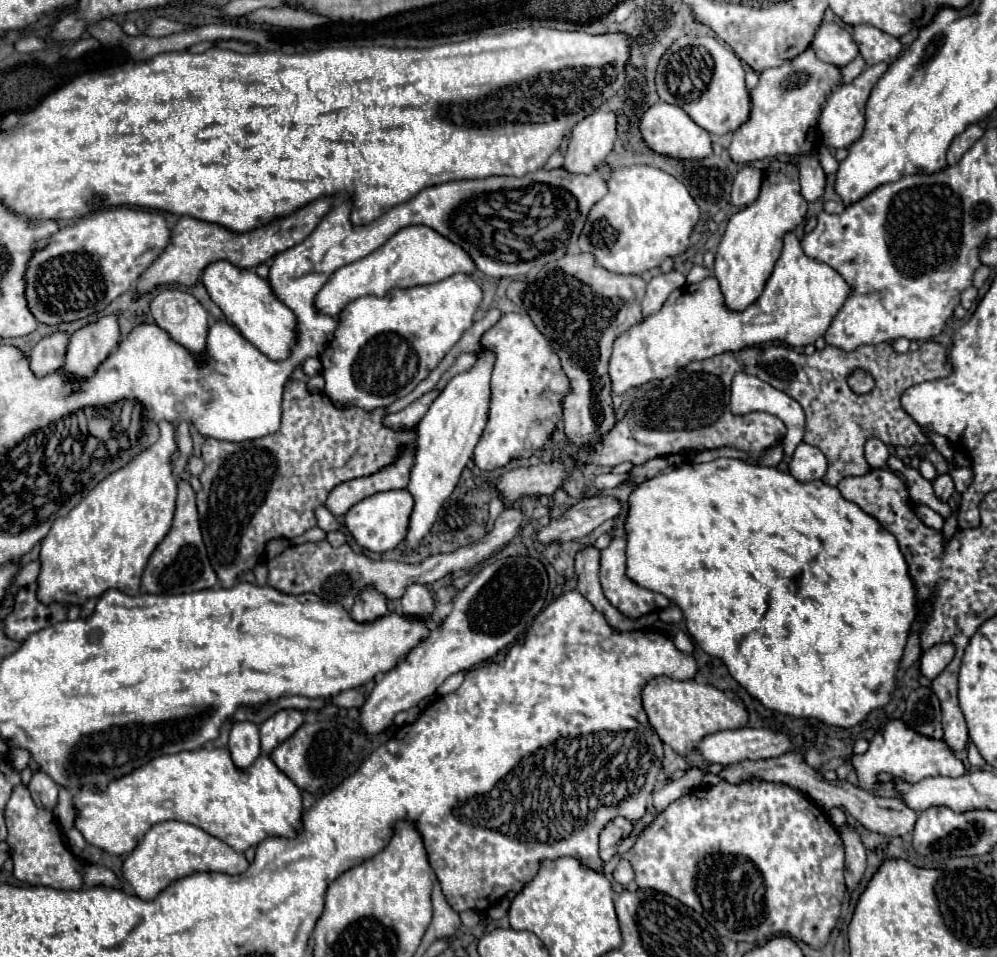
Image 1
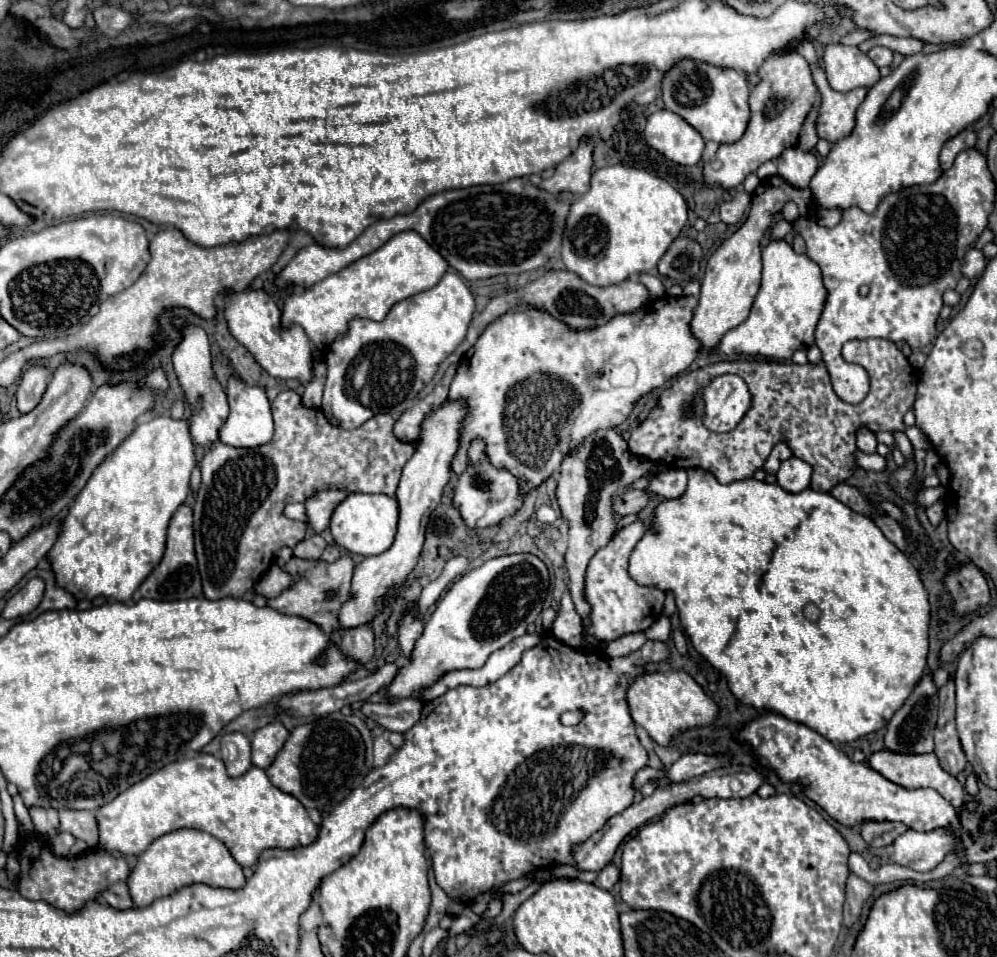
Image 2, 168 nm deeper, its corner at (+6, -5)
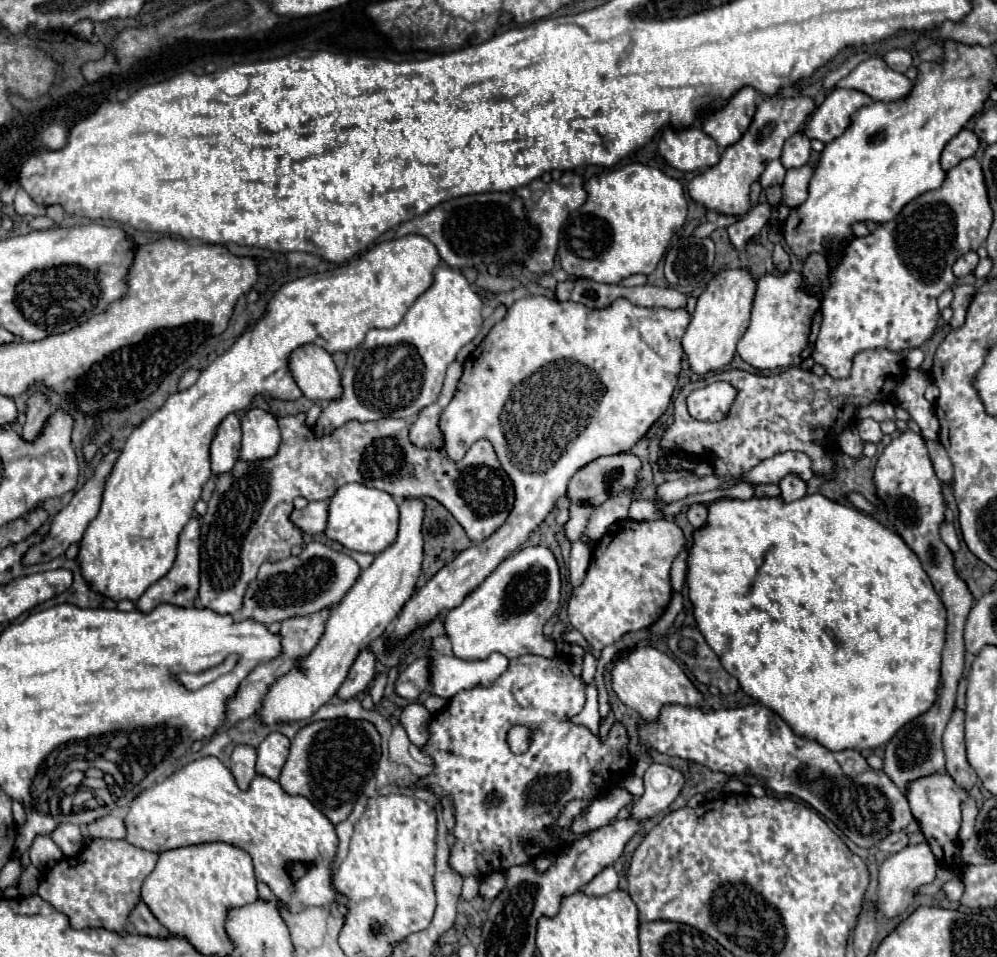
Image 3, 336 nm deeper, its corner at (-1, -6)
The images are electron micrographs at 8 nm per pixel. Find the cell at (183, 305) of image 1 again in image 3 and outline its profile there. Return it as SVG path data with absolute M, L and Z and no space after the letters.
M229 413L217 427L211 447L209 447L209 457L211 457L211 469L213 473L229 471L233 463L239 457L239 443L241 443L241 425L235 413Z

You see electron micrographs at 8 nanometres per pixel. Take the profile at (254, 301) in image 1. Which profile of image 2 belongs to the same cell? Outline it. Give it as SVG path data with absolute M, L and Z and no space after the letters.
M246 290L242 294L228 294L228 304L224 308L224 316L230 328L230 334L244 344L256 358L256 362L274 378L282 380L298 380L300 384L308 384L314 378L312 368L312 350L314 346L306 338L300 326L292 326L290 330L282 330L280 326L280 308L264 290Z

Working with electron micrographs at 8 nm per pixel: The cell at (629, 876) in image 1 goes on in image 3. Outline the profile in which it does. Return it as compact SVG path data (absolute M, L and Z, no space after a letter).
M605 867L593 881L583 887L585 895L607 895L619 887L619 875L613 867Z

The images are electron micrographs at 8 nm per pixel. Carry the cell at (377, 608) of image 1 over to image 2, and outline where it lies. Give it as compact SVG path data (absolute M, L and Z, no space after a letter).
M364 624L356 630L344 630L342 640L340 640L340 650L348 660L356 662L358 666L368 664L374 658L372 626Z

